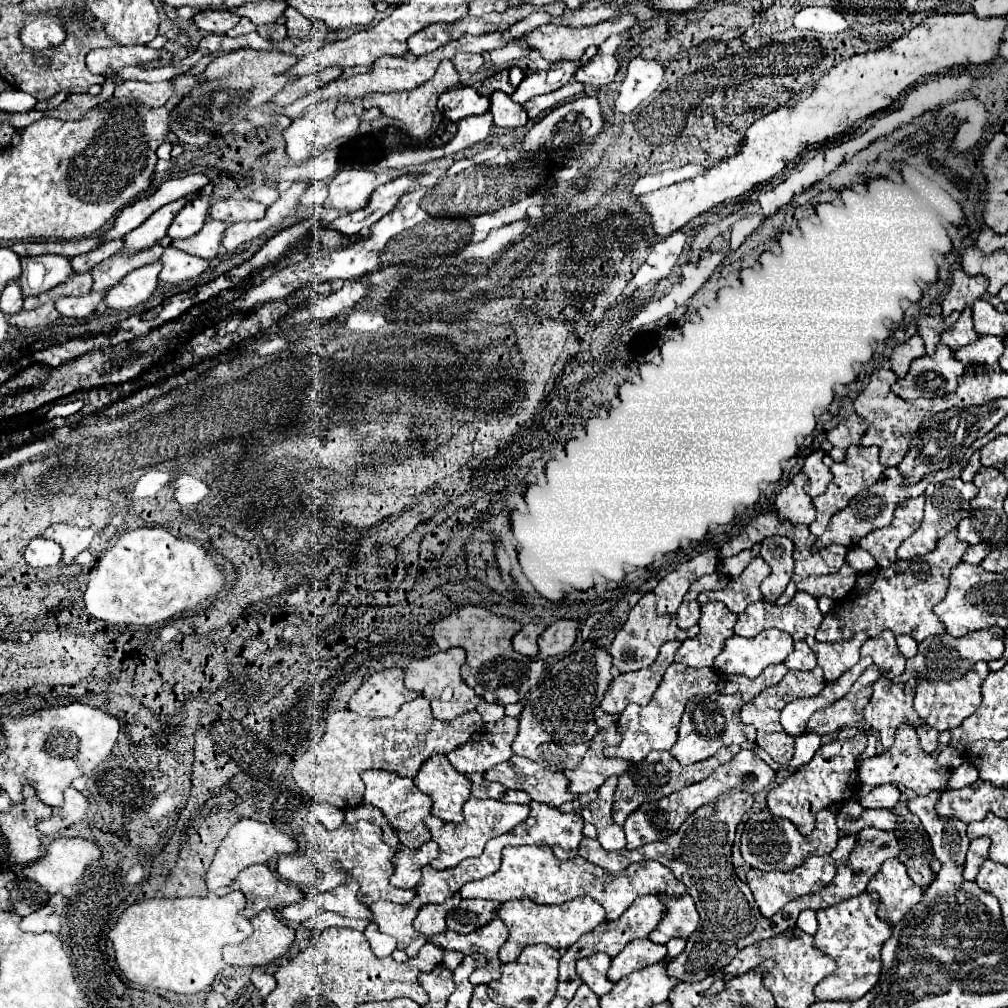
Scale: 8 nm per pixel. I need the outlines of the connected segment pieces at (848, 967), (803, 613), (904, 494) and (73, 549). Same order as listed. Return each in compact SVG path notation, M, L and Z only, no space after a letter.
M862 893L858 897L846 899L842 903L836 903L828 909L816 911L818 917L818 931L814 935L814 945L834 957L836 971L828 975L824 981L820 981L814 987L814 995L820 1001L856 1001L864 997L880 979L880 947L884 945L884 939L892 933L888 923L880 921L876 917L878 899L876 895Z
M797 591L792 597L792 601L786 603L784 607L778 607L778 605L772 605L772 603L766 603L766 601L748 605L746 611L738 615L738 623L736 623L734 631L740 637L756 637L764 629L780 629L780 631L790 633L794 641L804 641L808 635L816 635L816 631L822 623L822 617L824 615L820 613L816 599L808 593Z
M888 467L884 471L884 479L874 483L872 487L860 491L856 495L856 499L852 499L848 503L846 509L838 511L822 537L816 539L816 545L812 547L812 551L818 551L822 547L828 547L828 543L840 543L844 547L856 547L860 543L860 539L876 529L882 529L882 527L888 527L888 523L892 523L892 517L894 517L894 511L896 507L900 507L900 503L904 503L904 499L910 499L910 497L916 497L916 495L922 495L926 491L926 487L930 483L936 483L936 481L944 481L948 477L956 477L956 475L950 475L950 469L944 469L944 471L936 471L932 475L926 475L924 479L920 479L920 483L904 483L904 475L900 475L900 471L896 467Z
M56 523L50 529L46 529L46 533L42 535L48 539L54 539L64 549L64 555L62 555L64 565L70 565L74 557L82 553L84 549L88 549L94 539L92 529L82 529L82 527L68 525L68 523Z

